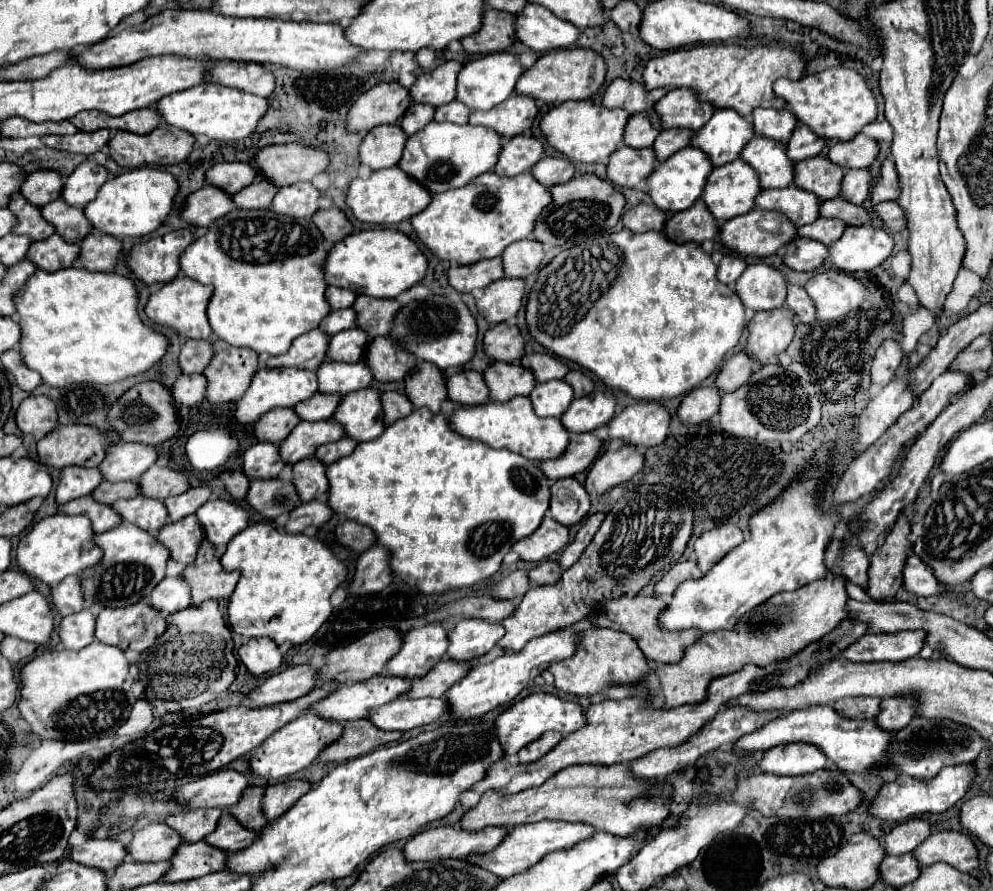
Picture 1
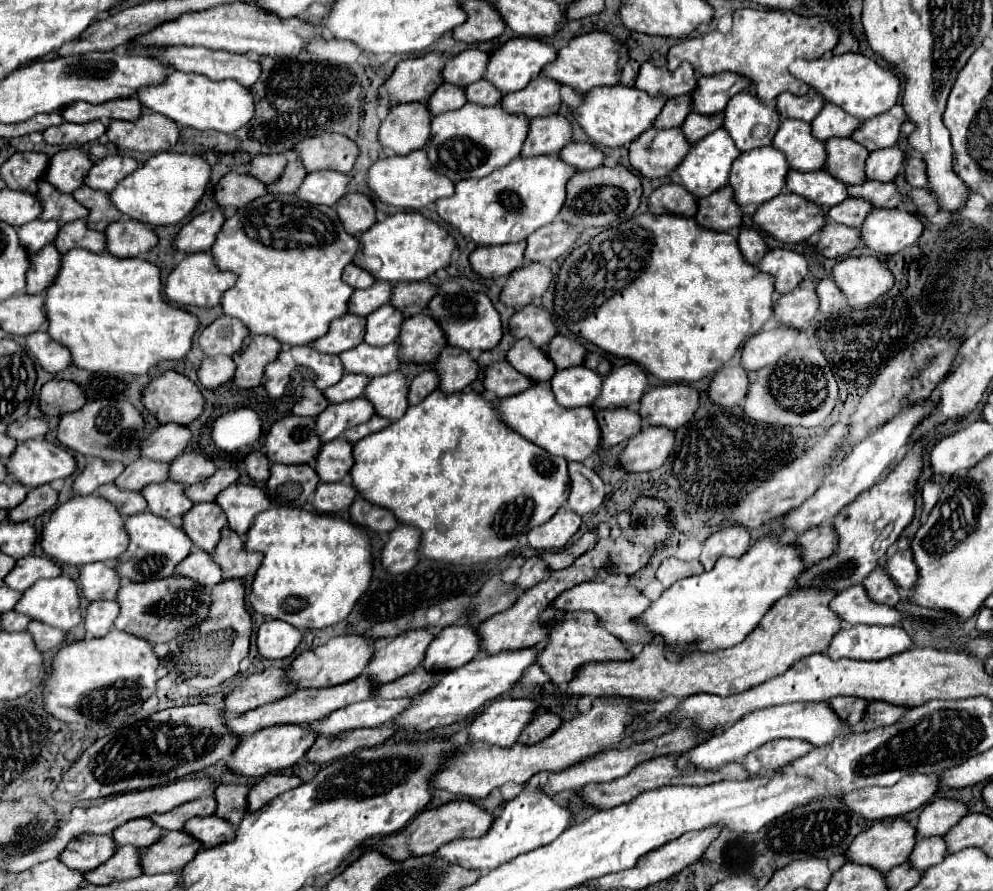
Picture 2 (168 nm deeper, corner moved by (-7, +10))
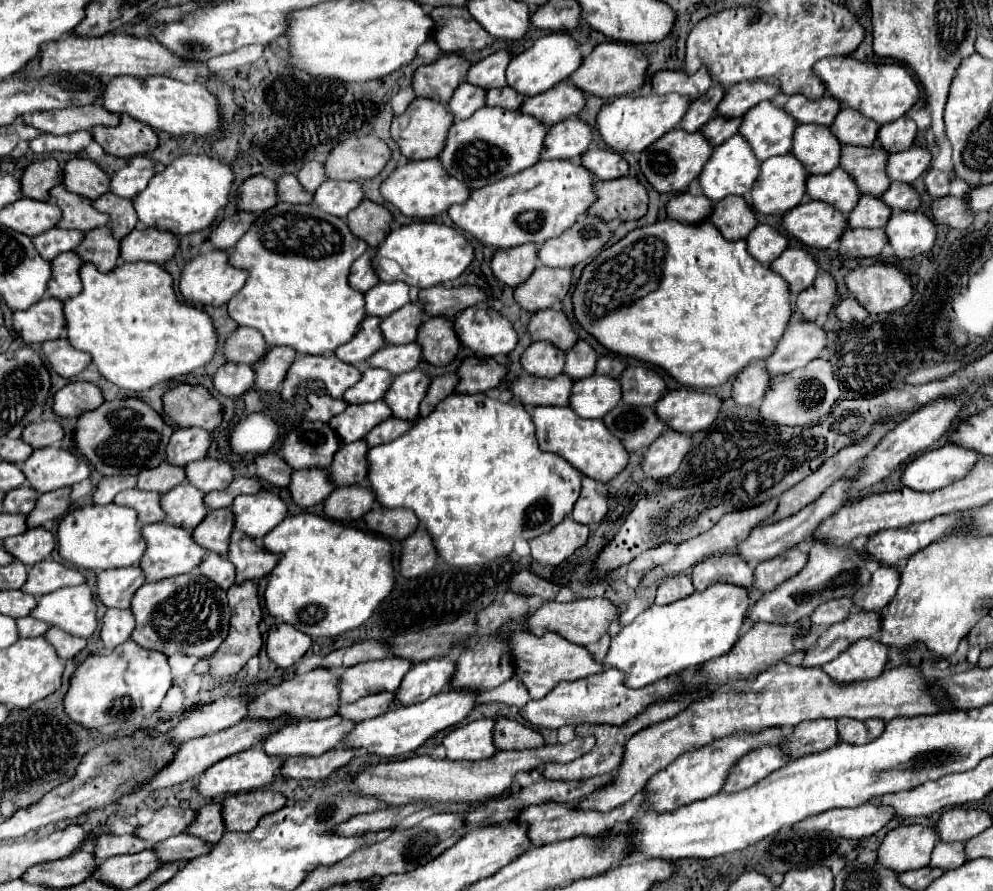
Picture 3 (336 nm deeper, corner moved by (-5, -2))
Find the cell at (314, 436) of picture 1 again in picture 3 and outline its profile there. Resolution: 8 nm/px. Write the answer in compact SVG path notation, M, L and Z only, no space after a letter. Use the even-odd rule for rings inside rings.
M379 400L371 404L347 406L345 412L341 412L329 422L329 426L339 434L343 444L349 444L361 440L373 426L381 424L389 416L391 416L389 406L383 400Z

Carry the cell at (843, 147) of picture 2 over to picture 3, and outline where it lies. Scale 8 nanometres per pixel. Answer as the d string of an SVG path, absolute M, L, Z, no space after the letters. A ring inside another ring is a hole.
M843 146L841 148L841 168L855 180L861 194L881 196L889 186L885 174L887 152L881 152L879 146Z

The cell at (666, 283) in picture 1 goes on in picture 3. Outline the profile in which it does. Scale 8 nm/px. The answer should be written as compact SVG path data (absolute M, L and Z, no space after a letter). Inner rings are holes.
M659 220L637 228L591 260L575 284L573 316L601 346L619 356L653 364L683 388L705 390L725 384L749 360L765 360L791 318L789 288L783 278L749 256L745 240L729 242L709 220L681 224Z

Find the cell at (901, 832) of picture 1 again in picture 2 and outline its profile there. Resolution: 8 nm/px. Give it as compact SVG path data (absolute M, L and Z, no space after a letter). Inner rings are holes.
M937 798L929 802L917 824L917 834L921 836L945 836L955 824L961 822L963 816L969 814L969 808L955 798Z

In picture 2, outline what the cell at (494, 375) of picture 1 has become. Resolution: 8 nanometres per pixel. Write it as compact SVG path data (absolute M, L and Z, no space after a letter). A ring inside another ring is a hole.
M527 338L513 344L513 348L507 352L507 362L537 382L549 382L555 372L553 360L549 360L549 356L545 356L545 352L533 346L533 342Z

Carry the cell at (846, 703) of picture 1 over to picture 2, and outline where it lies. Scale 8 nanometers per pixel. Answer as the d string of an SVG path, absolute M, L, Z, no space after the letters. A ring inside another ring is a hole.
M835 696L833 700L827 700L829 708L833 708L833 712L841 714L845 724L849 726L855 726L863 720L865 716L865 706L867 706L867 700L861 700L861 698L851 698L851 696Z

